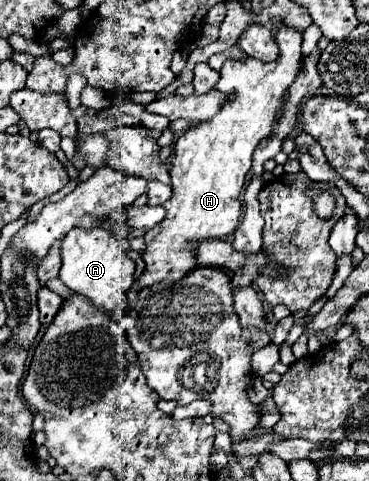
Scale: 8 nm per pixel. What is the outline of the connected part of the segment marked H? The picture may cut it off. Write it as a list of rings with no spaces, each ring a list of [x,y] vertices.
[[[272,19],[272,25],[276,27],[274,41],[278,43],[280,57],[272,63],[262,63],[250,57],[242,61],[228,59],[214,89],[230,95],[230,99],[222,103],[214,119],[206,119],[190,127],[176,141],[174,157],[170,161],[174,195],[164,203],[166,219],[144,235],[146,249],[142,259],[146,263],[146,271],[138,279],[140,289],[158,281],[182,279],[196,265],[192,251],[198,241],[228,237],[238,227],[240,191],[244,187],[246,173],[252,167],[252,153],[260,141],[272,135],[272,127],[280,119],[282,101],[290,83],[294,83],[302,61],[302,31],[286,27],[280,19]]]

